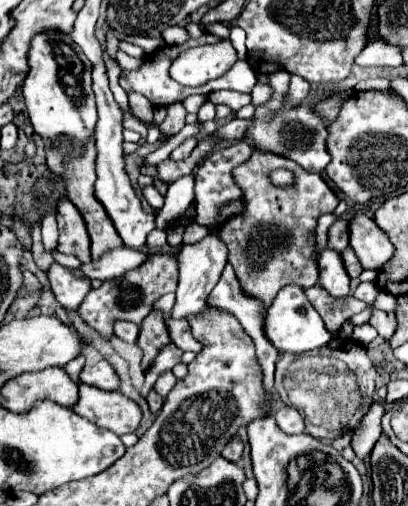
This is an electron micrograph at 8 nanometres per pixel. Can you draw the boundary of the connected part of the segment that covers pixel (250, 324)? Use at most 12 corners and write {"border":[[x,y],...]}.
{"border":[[227,264],[207,304],[251,336],[272,393],[277,348],[265,336],[263,300],[245,294]]}

